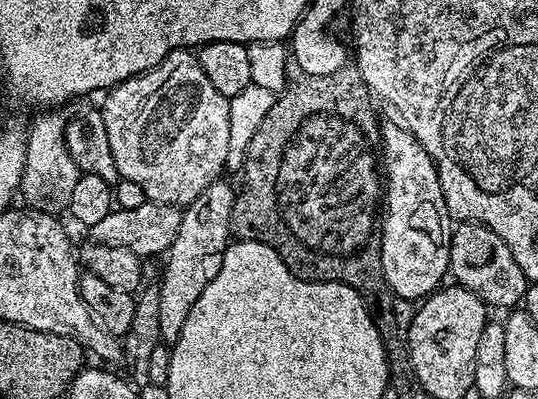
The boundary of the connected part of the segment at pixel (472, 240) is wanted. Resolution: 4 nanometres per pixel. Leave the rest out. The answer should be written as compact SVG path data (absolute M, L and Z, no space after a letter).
M463 220L456 226L459 227L451 234L451 246L446 247L450 277L455 277L462 289L473 291L488 307L518 307L521 302L520 279L517 277L519 265L513 260L513 252L509 252L509 244L505 244L497 232L478 222Z

